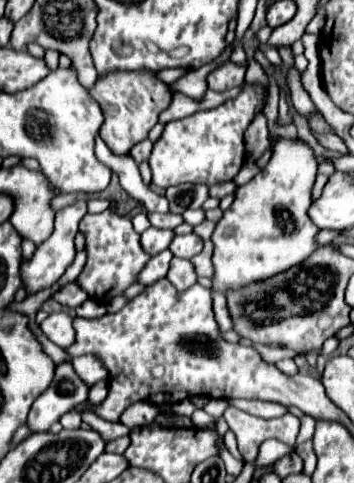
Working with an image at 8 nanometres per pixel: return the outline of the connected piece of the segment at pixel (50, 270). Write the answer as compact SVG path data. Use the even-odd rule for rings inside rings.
M76 202L76 204L66 206L66 208L56 212L56 222L54 222L52 236L44 244L40 244L36 248L36 254L34 254L34 258L30 262L28 260L22 262L22 270L20 272L22 272L22 280L24 280L24 286L26 286L28 294L52 286L64 274L64 270L70 266L70 262L76 256L74 236L78 232L78 224L84 218L84 214L86 214L86 202ZM78 204L82 204L82 206L78 206Z

